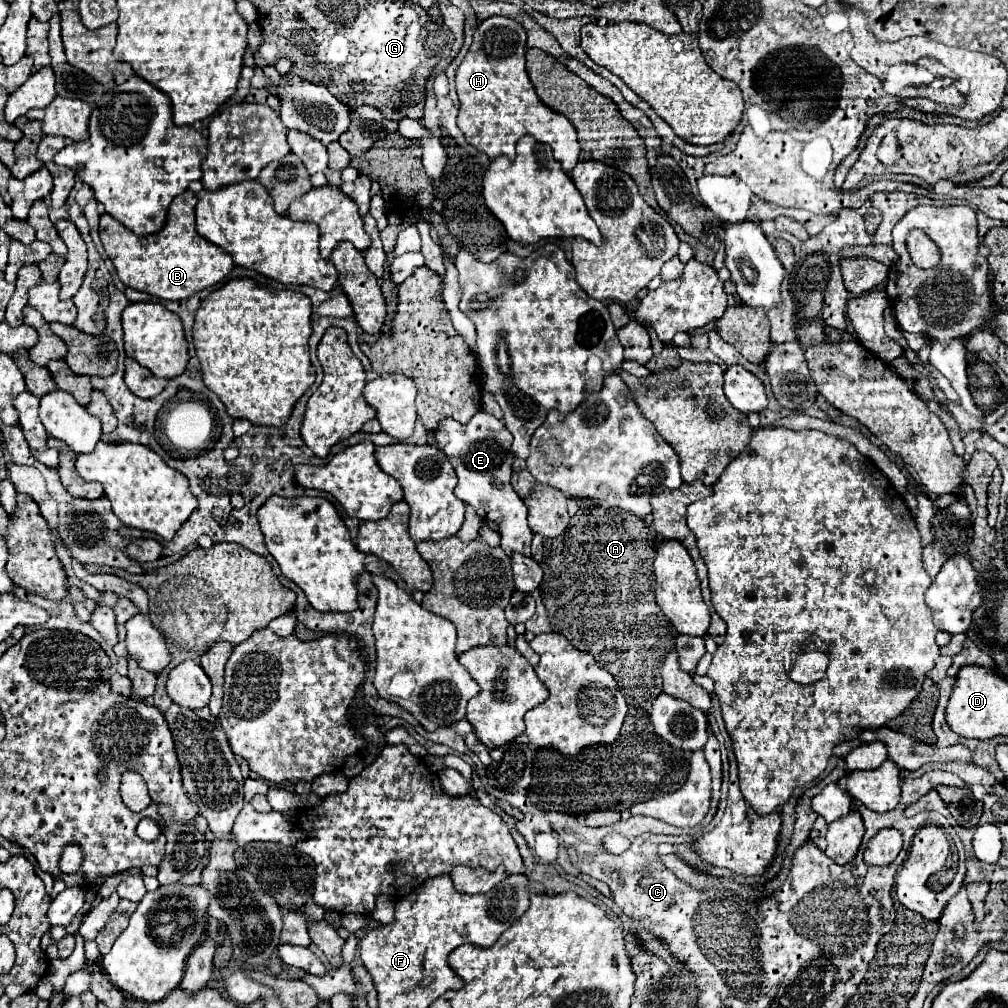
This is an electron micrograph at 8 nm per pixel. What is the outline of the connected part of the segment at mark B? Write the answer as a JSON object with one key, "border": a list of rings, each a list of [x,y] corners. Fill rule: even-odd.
{"border":[[[186,190],[176,196],[170,204],[164,228],[150,236],[136,236],[110,214],[100,216],[100,240],[120,280],[126,286],[164,300],[184,300],[204,288],[218,284],[224,276],[228,276],[234,266],[232,256],[220,246],[210,244],[196,232],[196,202],[198,200],[192,190]]]}

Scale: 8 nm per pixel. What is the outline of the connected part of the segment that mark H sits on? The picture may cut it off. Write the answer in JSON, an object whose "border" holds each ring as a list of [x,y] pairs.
{"border":[[[492,16],[476,28],[474,42],[456,70],[456,92],[460,98],[458,128],[464,132],[468,144],[482,150],[492,160],[498,156],[512,158],[516,142],[530,134],[538,142],[550,144],[562,170],[572,172],[580,156],[576,128],[564,114],[548,110],[546,104],[540,102],[526,74],[524,54],[526,32],[520,22]]]}

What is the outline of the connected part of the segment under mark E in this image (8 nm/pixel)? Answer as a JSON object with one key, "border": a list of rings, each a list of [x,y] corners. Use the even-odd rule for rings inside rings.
{"border":[[[480,410],[468,424],[460,424],[446,416],[440,420],[438,428],[434,430],[436,436],[436,446],[444,450],[448,456],[450,464],[456,470],[458,476],[458,486],[454,488],[456,496],[474,506],[476,514],[484,522],[494,522],[498,524],[500,536],[502,536],[502,550],[512,556],[514,552],[520,552],[524,556],[530,556],[530,542],[532,542],[532,530],[526,522],[526,506],[510,486],[510,476],[512,476],[512,462],[514,454],[510,450],[512,444],[512,434],[504,428],[502,420],[496,416]]]}

